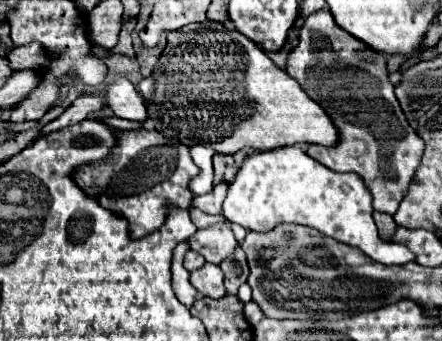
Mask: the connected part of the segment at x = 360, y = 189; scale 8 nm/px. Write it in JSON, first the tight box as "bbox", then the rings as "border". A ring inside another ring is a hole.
{"bbox":[222,146,414,264],"border":[[[302,146],[254,152],[248,156],[228,188],[222,214],[230,222],[256,232],[268,232],[276,222],[310,226],[348,246],[358,246],[368,258],[380,264],[406,264],[414,260],[412,252],[406,252],[400,244],[378,238],[372,218],[372,192],[364,180],[354,172],[340,174],[328,170],[310,158]]]}

